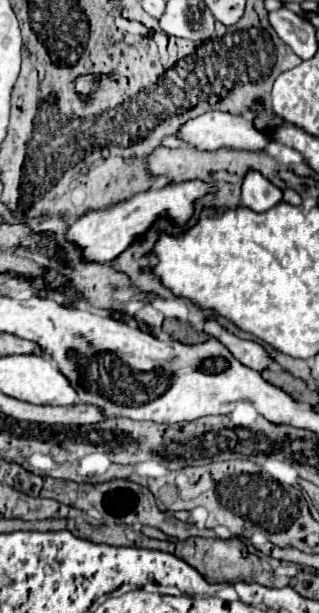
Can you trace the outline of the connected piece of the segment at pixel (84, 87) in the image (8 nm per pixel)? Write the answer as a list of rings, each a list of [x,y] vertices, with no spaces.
[[[86,73],[86,75],[76,77],[74,79],[74,93],[78,97],[82,97],[84,103],[90,103],[90,93],[92,93],[94,87],[98,87],[98,83],[100,83],[102,77],[104,77],[102,73]]]

